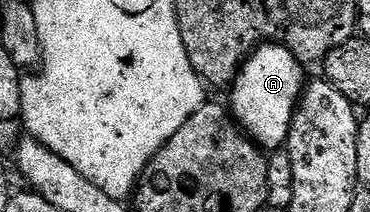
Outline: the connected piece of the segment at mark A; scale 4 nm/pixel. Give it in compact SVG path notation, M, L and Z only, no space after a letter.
M261 43L240 67L230 88L230 114L243 132L265 152L273 153L287 144L292 115L306 86L305 68L296 54L281 43Z

